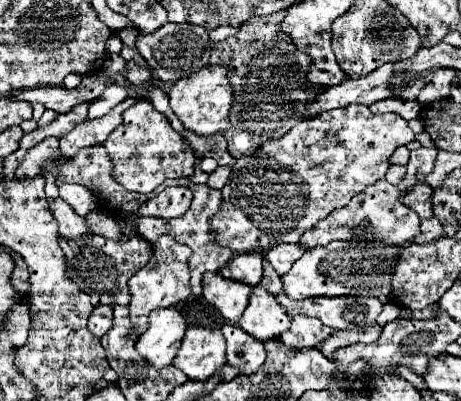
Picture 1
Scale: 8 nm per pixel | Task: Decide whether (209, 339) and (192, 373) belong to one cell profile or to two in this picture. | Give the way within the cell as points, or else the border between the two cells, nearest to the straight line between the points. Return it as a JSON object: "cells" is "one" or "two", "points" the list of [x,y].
{"cells":"one","points":[[203,352],[187,367]]}

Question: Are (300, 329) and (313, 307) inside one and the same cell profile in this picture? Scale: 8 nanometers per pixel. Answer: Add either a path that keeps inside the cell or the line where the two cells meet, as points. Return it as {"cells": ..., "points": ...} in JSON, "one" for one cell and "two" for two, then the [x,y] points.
{"cells":"two","points":[[292,317],[304,316],[309,318],[316,318],[319,319],[325,326],[330,326],[332,329],[335,329],[336,331]]}

